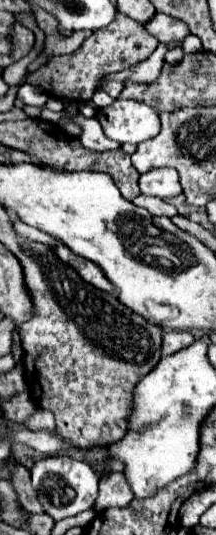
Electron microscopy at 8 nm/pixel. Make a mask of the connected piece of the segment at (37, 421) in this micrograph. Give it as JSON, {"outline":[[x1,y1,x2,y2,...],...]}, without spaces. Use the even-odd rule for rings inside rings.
{"outline":[[37,407,37,409,33,411,33,417,25,421,25,427,27,427,27,429,51,429,51,431,53,431,53,429,55,429,53,413]]}

